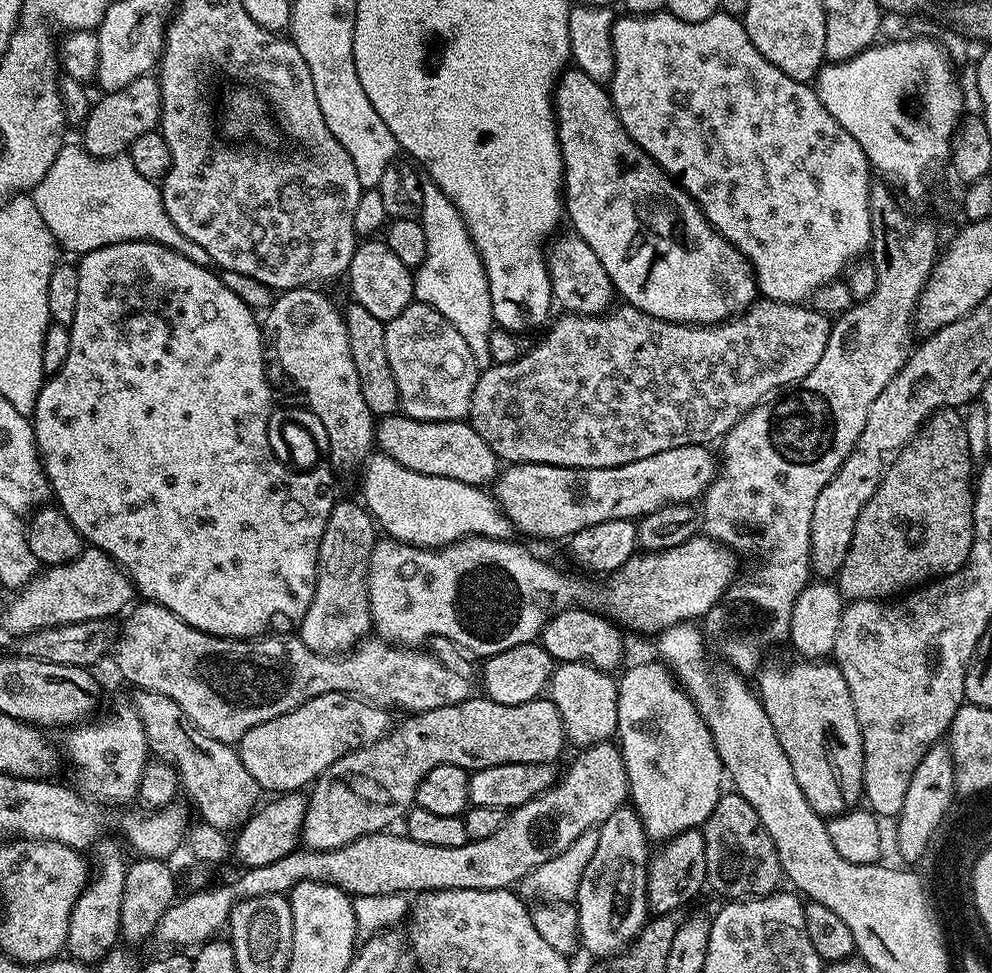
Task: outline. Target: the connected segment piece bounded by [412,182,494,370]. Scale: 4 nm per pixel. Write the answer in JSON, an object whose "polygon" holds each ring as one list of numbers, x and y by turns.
{"polygon":[[431,182,422,183,422,223,426,234,426,256,412,277,415,299,438,310,442,318,451,322,454,330,462,334,466,346,470,346,477,369,483,370,493,363,490,334,494,329,484,260,454,202]]}

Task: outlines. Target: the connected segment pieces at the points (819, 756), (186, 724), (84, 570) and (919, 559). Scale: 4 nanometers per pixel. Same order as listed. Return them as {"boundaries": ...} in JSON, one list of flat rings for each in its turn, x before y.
{"boundaries":[[[799,663,761,667,758,672,758,677,760,676,758,695,770,722,774,722,774,734,778,734,782,750,786,750,786,758,790,758,790,770,794,774,794,782,802,786,806,802,810,802,810,806,818,815,831,818,861,803,864,791,862,734,854,702,850,698,850,686,846,686,846,678,842,678,840,669,835,663]],[[136,690,131,694,130,703,146,730,146,742,151,755,173,765,179,772,179,783,196,803,200,811,199,819,225,830,236,830,247,823,249,816,261,803,262,789,254,774,250,774,242,762,239,751,233,745,218,742,210,738,210,734,200,731,198,725,184,715,182,706,178,706,174,698,166,698,166,694,150,690]],[[88,546,78,558,37,572,11,596,12,601,4,608,4,628,13,638,19,638,39,628,116,618,120,611,123,613,133,603,134,585,128,573,112,557]],[[941,408,922,427,912,441,904,445,896,453,894,459,887,465,884,480,878,486,874,498,862,506,858,514,858,522,854,526,854,538,850,542,850,550,846,554,846,562,842,562,838,573,838,587,840,595,845,601,853,600,879,600,881,602,891,601,917,586,923,586,931,581,939,580,942,576,950,576,959,573,964,563,968,560,968,555,974,542,974,463,970,454,970,445,966,438,965,417,957,409]]]}

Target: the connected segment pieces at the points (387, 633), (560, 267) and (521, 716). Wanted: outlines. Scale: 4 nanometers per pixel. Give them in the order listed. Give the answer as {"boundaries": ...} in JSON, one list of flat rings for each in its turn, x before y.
{"boundaries":[[[470,536,442,549,419,548,391,538,377,539,370,554,368,597,375,635,401,646,416,646,427,636,441,636,479,658,502,654,510,646,531,644,544,631,549,616,589,602,580,584,512,540]],[[575,234,567,235,557,235,546,248,548,277,552,287,553,301,559,307,561,304,564,307,561,309,568,314,603,316,613,307,612,299,617,299,618,296,616,289,612,287,610,274,606,274,606,266,598,262,598,254,594,254,594,250,586,246,583,238]],[[469,698,458,702,454,706,438,706,438,710,426,710,418,712,404,718,400,725,393,727,382,738,378,738,378,742,367,744,361,748,353,748,342,758,338,758,338,762,334,762,327,768,321,776,311,785,310,793,306,800,304,809,304,826,302,829,302,844,305,849,314,852,325,852,326,850,338,850,342,846,346,846,350,842,354,842,363,836,369,836,375,832,383,832,393,827,392,823,399,821,408,815,408,809,413,807,416,802,416,791,422,782,422,778,426,778,426,774,430,774,430,770,434,770,434,766,458,766,459,768,467,768,475,770,485,768,486,766,506,766,507,764,552,764,560,756,560,751,566,745,566,737,564,734,564,723,558,714,558,710,554,706,554,702,550,698,537,698,530,702,522,702,518,706,502,706,498,702,487,698]]]}

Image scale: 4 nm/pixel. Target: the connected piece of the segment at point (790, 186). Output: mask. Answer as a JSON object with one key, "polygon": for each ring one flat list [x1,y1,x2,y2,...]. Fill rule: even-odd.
{"polygon":[[666,10,653,12,651,14,624,14,624,17,613,19,612,22,612,45,614,46,614,70,610,81,610,95,612,97,612,105,616,107,618,118,622,122,622,126,626,130,626,134,630,134,630,138,640,147,646,154,650,154,650,158,654,160,663,172,668,173,685,192,692,195,692,199,696,201,696,205,704,212,704,217,712,223,714,230,718,234,722,234,722,238,726,238,734,247,748,259,752,265,752,274,756,277,756,286,759,295,765,300,777,300,783,304,804,304,818,290,818,286,826,286,827,284,839,281,845,275,846,269,853,262,861,259,869,251,872,243,872,211,870,210,870,194,874,183,873,177,870,175,870,165,866,154,862,150,862,146,858,146,858,142,854,138,850,138,850,134,846,134,846,130,842,130,842,126,838,126,838,122,834,122,834,118,830,118,830,114,826,110,826,106,822,106,822,102,818,98,815,87,798,82,794,78,790,78,786,74,782,74,782,70,778,70,778,66,774,66,766,58,762,58,762,54,754,46,754,42,750,42,748,31,744,29,743,19,728,16,726,13,717,10,713,16,706,18,702,22,682,22,682,18,672,16]]}

